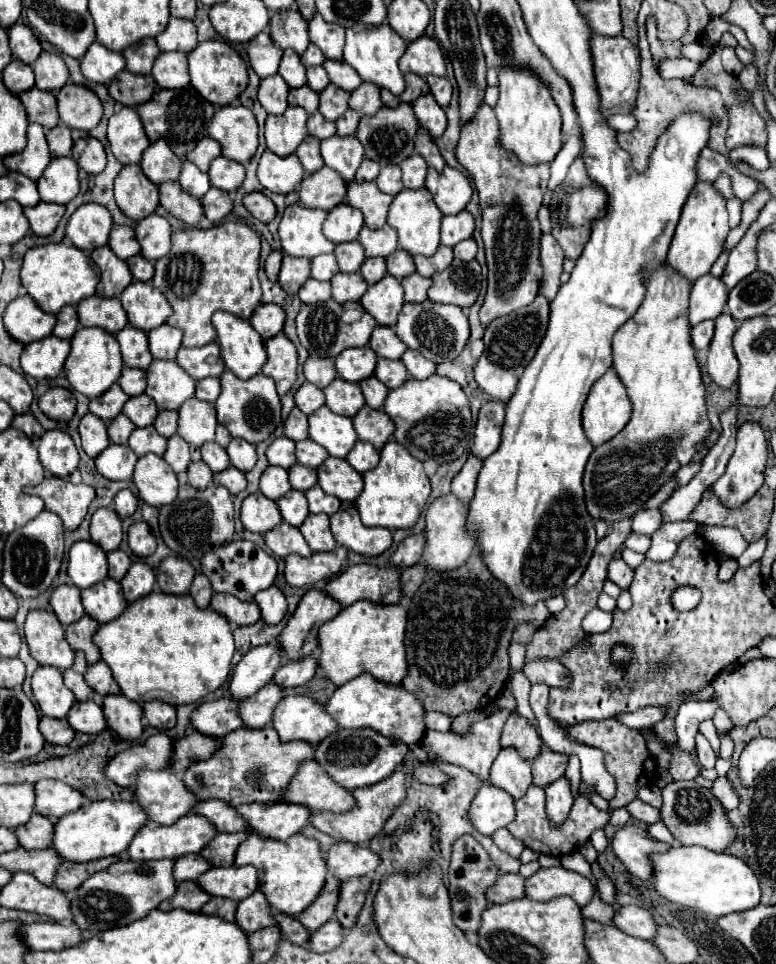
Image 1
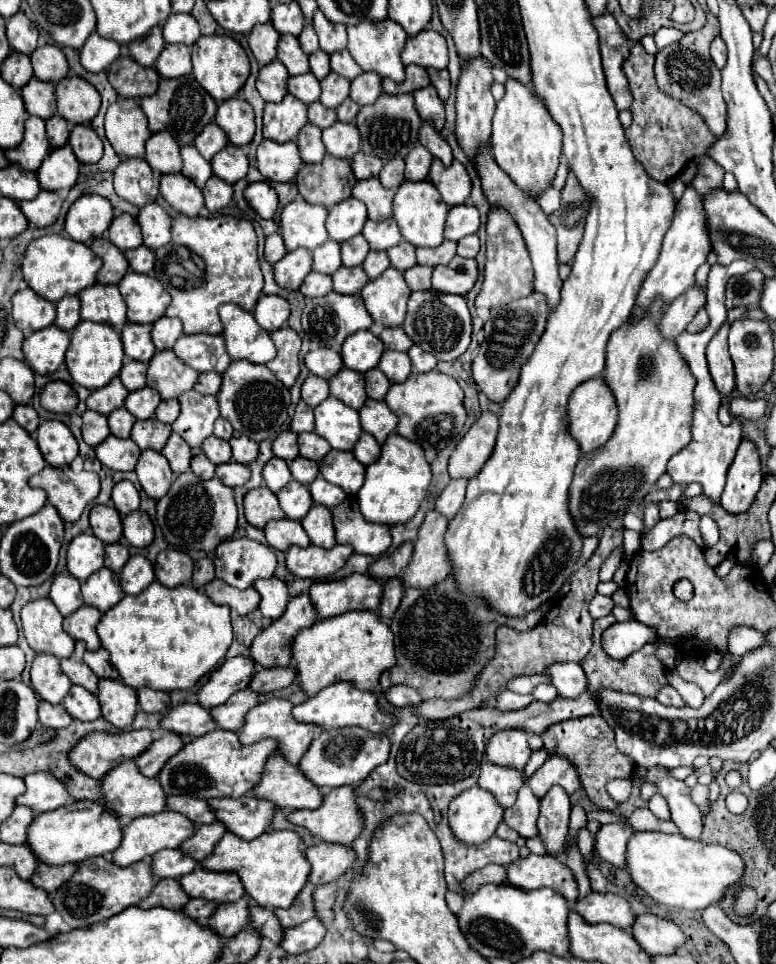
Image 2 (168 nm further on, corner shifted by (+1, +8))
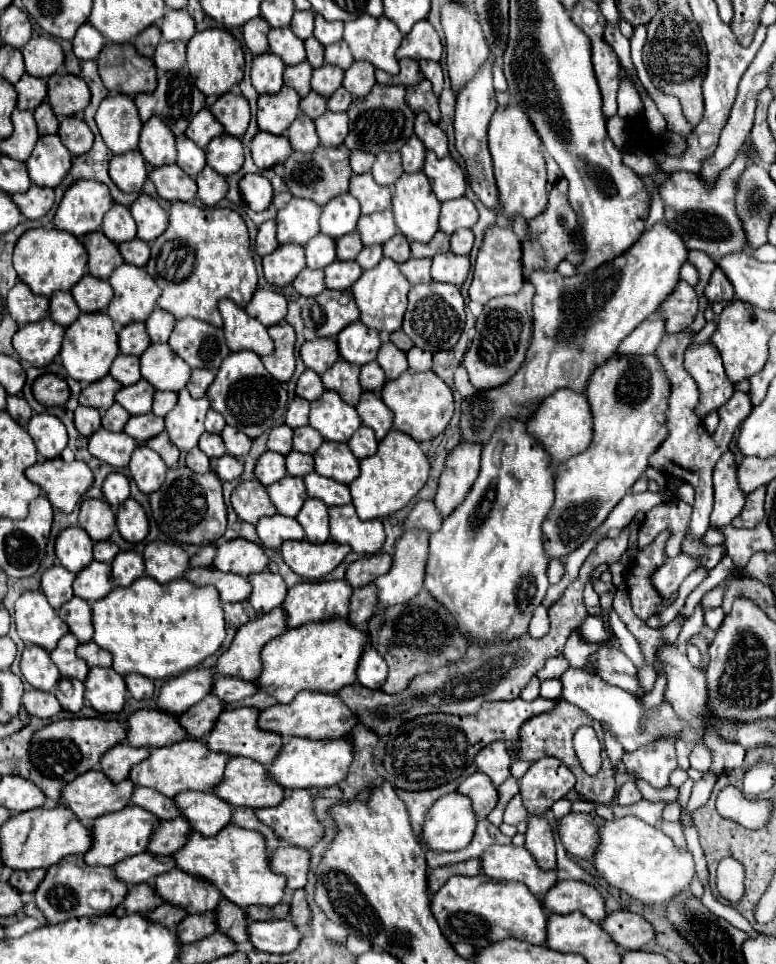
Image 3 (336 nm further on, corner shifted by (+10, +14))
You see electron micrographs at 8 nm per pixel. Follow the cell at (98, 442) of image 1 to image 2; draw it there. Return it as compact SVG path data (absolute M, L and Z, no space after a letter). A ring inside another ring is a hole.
M87 410L83 414L83 440L89 444L89 446L97 446L101 444L111 432L109 432L109 424L107 424L107 416L99 414L99 412L93 412L93 410Z

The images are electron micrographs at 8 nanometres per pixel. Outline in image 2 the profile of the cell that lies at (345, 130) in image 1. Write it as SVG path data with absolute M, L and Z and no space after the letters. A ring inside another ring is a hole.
M345 98L341 102L341 106L337 108L337 116L339 116L341 122L353 122L355 116L357 116L357 112L359 112L359 106L351 98Z

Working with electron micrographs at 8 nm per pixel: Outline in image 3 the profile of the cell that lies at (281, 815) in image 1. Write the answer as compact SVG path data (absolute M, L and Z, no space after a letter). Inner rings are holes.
M182 792L176 798L180 814L190 820L192 828L204 836L214 836L226 828L232 820L234 806L222 802L216 794L206 792Z

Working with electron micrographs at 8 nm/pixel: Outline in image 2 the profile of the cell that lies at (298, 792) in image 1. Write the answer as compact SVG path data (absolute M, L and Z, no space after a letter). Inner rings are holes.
M271 756L265 762L259 784L253 786L251 794L255 798L267 800L277 808L285 810L301 810L301 808L317 808L323 798L321 790L315 788L301 772L299 766L287 764L281 756Z

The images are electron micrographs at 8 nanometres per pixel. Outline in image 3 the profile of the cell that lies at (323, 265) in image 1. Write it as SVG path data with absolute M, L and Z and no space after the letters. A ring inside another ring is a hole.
M326 234L314 236L304 248L308 268L326 268L330 262L336 260L336 242Z

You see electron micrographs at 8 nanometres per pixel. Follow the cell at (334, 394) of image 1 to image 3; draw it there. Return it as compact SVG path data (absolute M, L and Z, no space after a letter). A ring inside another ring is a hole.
M340 358L338 362L334 362L334 366L330 366L322 374L322 384L326 390L338 392L346 404L354 406L358 404L362 394L362 388L358 384L358 374L360 374L360 366L348 364Z

